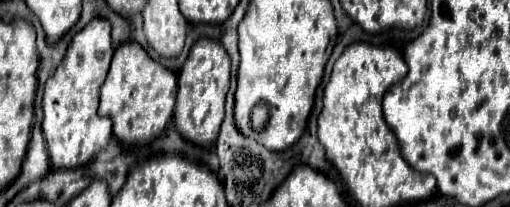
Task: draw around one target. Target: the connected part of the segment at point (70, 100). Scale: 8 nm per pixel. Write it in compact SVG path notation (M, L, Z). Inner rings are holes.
M94 18L72 40L64 62L48 78L44 88L44 120L42 130L48 146L48 156L54 168L78 168L88 164L112 138L112 122L98 114L100 88L106 80L114 46L110 40L110 22Z

